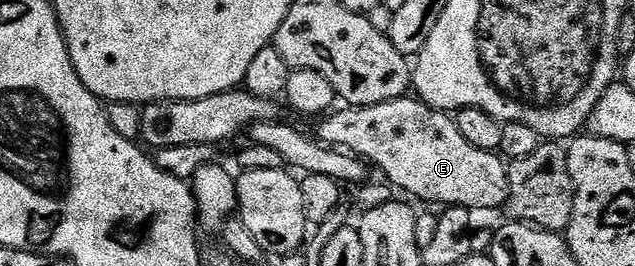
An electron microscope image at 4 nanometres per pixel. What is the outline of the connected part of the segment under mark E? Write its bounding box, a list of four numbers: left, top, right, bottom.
[318,95,508,211]

